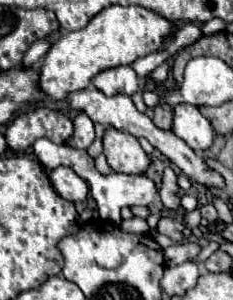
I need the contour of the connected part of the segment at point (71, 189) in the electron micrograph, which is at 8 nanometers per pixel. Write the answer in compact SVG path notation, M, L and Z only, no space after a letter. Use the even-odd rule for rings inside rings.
M58 167L50 173L50 183L54 185L56 193L66 201L80 203L88 197L88 185L82 179L74 179L74 171L70 167Z

